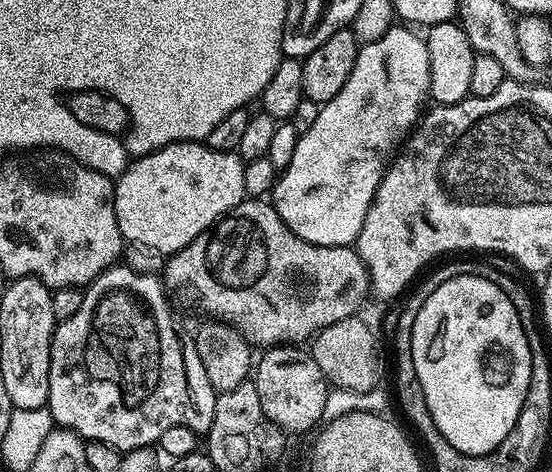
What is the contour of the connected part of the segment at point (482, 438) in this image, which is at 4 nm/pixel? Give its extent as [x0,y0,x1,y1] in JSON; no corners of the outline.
[413,275,533,456]

